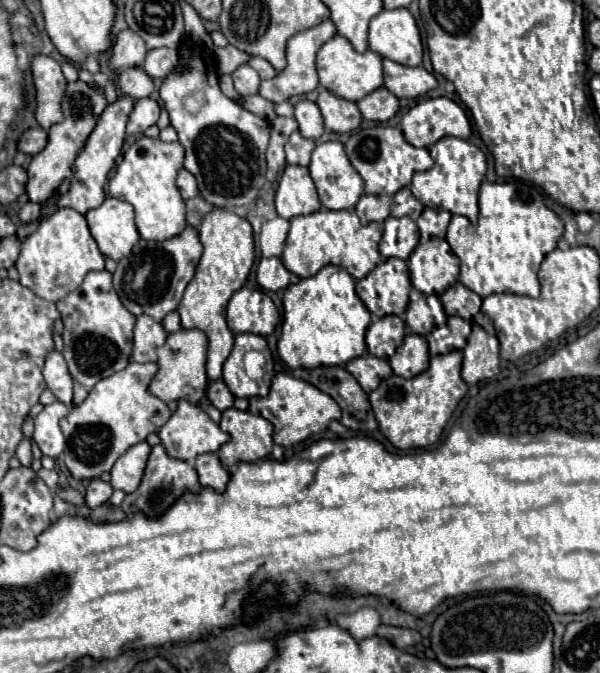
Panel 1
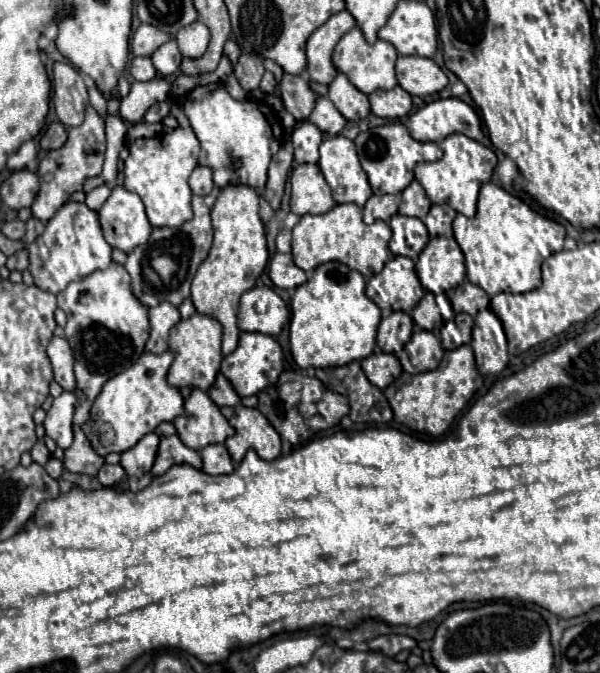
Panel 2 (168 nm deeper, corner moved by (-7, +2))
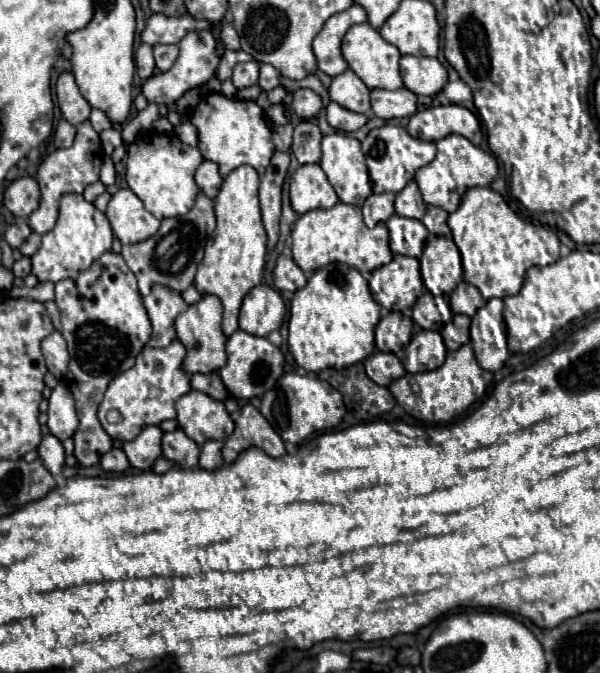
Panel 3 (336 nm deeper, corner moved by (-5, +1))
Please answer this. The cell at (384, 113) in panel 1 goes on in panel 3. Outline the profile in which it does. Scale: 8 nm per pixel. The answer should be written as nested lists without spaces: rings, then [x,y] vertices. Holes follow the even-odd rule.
[[[376,88],[370,92],[370,102],[372,102],[372,112],[384,120],[404,118],[416,112],[416,94],[406,88],[398,90]]]

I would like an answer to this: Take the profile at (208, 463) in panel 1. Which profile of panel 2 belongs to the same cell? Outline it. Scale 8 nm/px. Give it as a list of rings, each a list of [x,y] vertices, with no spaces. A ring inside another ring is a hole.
[[[224,443],[208,445],[206,449],[200,451],[200,455],[202,455],[202,461],[204,461],[202,471],[208,473],[208,475],[226,475],[226,473],[234,471],[232,459],[230,459]]]

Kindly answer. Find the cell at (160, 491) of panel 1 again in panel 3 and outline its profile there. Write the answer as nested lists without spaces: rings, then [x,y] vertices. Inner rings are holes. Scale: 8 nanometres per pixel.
[[[180,428],[174,432],[166,432],[162,436],[162,456],[174,462],[180,468],[196,468],[198,466],[200,448],[192,442]]]

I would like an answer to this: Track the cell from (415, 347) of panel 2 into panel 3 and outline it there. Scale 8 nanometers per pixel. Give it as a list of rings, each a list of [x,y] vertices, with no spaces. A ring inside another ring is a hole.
[[[422,330],[412,336],[412,342],[404,348],[404,368],[410,374],[428,372],[442,366],[446,358],[446,346],[438,332]]]

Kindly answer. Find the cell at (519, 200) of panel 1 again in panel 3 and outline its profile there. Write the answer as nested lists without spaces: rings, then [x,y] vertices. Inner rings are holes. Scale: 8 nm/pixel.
[[[476,186],[468,190],[462,198],[460,208],[448,216],[448,226],[462,256],[464,280],[468,284],[474,284],[486,300],[518,294],[520,288],[524,286],[528,268],[546,266],[558,260],[560,250],[558,236],[540,224],[522,220],[504,202],[504,198],[488,186],[486,188]]]

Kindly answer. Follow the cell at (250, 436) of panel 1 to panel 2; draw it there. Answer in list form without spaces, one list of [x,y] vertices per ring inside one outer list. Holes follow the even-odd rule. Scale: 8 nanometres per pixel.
[[[244,405],[234,409],[230,425],[236,429],[234,437],[226,439],[228,453],[234,463],[240,463],[248,449],[254,449],[262,459],[276,459],[282,451],[280,435],[268,423],[268,419],[258,411]]]

